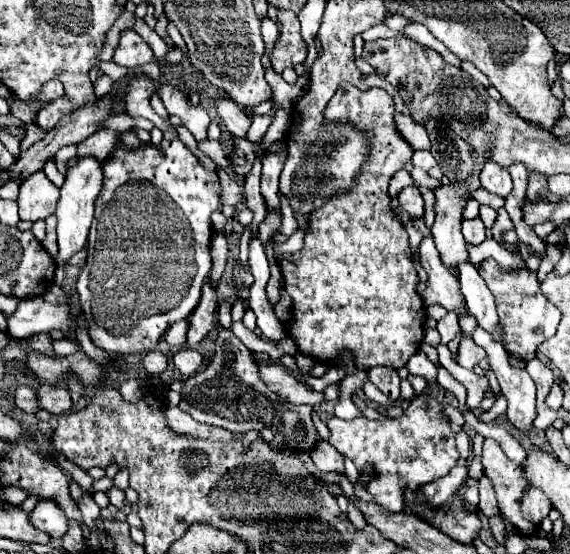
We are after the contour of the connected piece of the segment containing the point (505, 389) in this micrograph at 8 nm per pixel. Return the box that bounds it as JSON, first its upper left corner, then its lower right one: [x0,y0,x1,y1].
[472,328,536,432]

